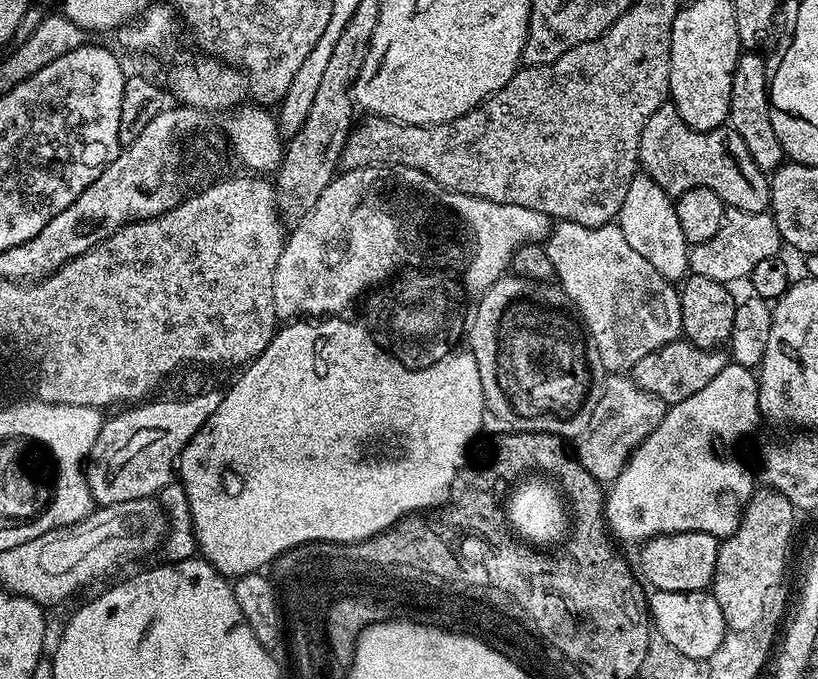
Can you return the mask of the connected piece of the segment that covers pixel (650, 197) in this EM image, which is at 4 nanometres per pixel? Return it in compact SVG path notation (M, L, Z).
M643 174L632 179L630 190L626 190L626 202L622 202L618 223L622 234L626 234L626 242L630 242L630 247L638 250L638 254L642 254L642 258L646 258L646 262L650 262L650 266L654 266L667 280L680 282L689 275L690 245L678 223L673 197L662 190L658 182Z

